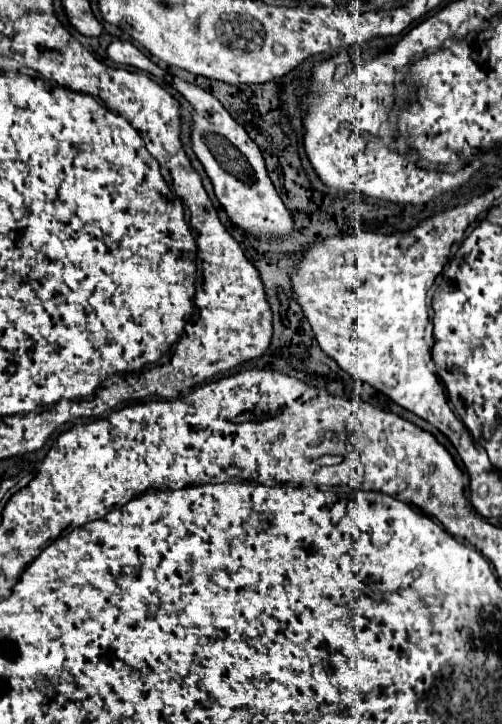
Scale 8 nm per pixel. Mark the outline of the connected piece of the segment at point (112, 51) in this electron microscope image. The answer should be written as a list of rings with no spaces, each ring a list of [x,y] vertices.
[[[120,40],[112,42],[112,44],[108,46],[108,56],[110,56],[116,64],[134,66],[134,68],[144,70],[144,72],[154,72],[154,70],[150,70],[150,64],[154,64],[154,62],[150,62],[148,56],[144,56],[132,42],[120,42]]]

